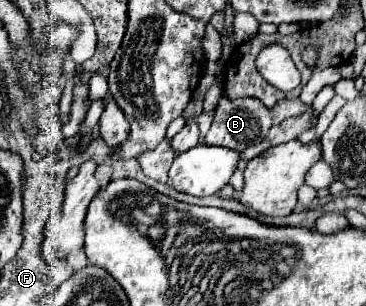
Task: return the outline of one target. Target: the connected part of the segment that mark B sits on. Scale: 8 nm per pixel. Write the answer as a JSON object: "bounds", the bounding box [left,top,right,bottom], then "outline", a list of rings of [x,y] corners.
{"bounds":[205,95,309,151],"outline":[[[223,95],[221,101],[219,101],[219,107],[215,111],[213,125],[211,125],[209,133],[205,135],[205,145],[217,145],[217,147],[243,151],[249,145],[261,143],[267,137],[267,133],[269,133],[269,129],[273,125],[279,125],[287,117],[297,117],[297,115],[301,115],[307,109],[309,107],[305,103],[301,103],[301,99],[283,99],[281,103],[277,103],[277,107],[273,111],[269,111],[267,107],[261,107],[261,103],[257,103],[257,99],[227,101],[225,95]]]}

